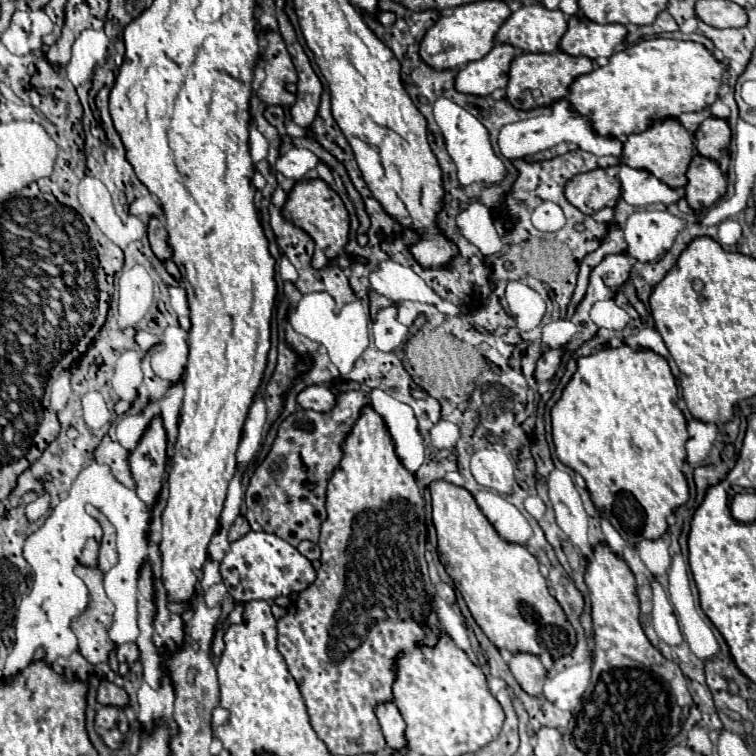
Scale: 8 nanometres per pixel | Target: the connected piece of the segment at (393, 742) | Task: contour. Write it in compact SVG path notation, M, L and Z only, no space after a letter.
M386 702L386 704L378 706L376 716L378 716L380 728L382 728L382 734L384 734L386 742L388 742L388 746L394 748L394 750L406 748L406 736L404 736L406 722L402 720L396 704L394 702Z

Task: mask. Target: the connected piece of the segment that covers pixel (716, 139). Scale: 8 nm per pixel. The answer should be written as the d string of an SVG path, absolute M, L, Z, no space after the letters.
M708 118L696 132L696 150L700 156L720 162L724 150L730 144L730 126L726 120Z

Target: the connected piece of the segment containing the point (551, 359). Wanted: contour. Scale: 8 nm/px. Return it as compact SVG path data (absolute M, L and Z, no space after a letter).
M552 348L552 350L546 350L540 360L538 360L538 366L536 366L536 378L538 382L544 382L544 380L550 380L558 366L560 366L560 360L562 360L562 354L564 354L564 348Z

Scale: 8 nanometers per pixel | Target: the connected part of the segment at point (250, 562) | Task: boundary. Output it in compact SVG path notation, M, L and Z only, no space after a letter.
M248 532L240 540L230 544L224 560L220 562L220 574L224 586L234 600L274 600L292 592L306 590L316 580L316 570L308 558L304 558L294 546L268 532Z

